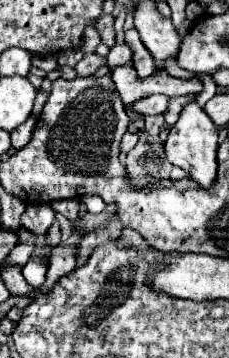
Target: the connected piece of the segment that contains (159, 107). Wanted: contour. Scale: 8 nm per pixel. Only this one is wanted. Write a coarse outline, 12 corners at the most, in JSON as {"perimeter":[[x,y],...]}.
{"perimeter":[[151,95],[131,107],[141,115],[167,109],[169,97]]}

